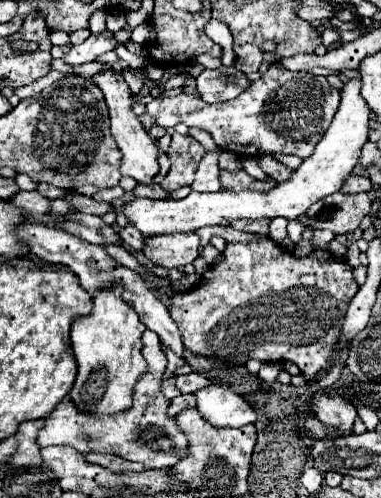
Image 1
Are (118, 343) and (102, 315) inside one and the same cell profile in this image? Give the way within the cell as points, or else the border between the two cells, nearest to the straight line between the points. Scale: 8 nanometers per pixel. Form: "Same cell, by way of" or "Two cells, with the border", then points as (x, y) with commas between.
Same cell, by way of (109, 330)

